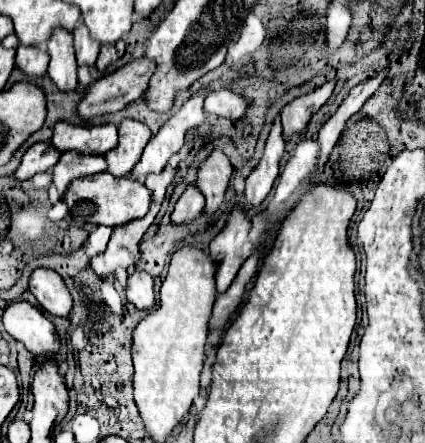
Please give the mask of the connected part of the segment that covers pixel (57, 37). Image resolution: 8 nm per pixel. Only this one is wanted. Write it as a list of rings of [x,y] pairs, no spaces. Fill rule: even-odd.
[[[55,28],[47,42],[51,56],[49,76],[59,90],[73,90],[77,86],[77,60],[73,50],[73,34],[65,28]]]

